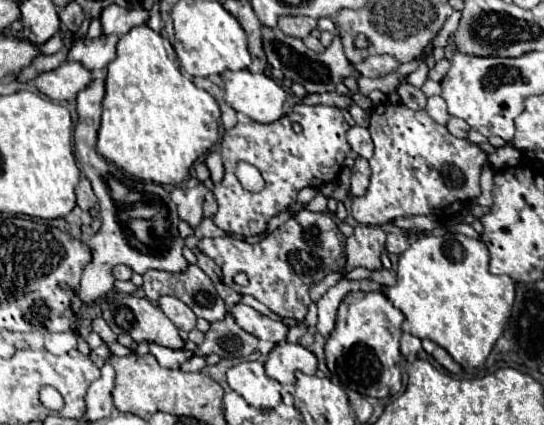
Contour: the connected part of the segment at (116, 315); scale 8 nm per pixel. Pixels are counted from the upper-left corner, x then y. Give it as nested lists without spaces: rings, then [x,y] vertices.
[[[124,296],[118,300],[112,298],[110,302],[104,304],[102,318],[116,334],[130,334],[132,340],[138,344],[140,342],[154,342],[154,344],[160,344],[160,346],[172,348],[172,350],[184,348],[184,340],[180,338],[178,328],[164,316],[164,312],[158,306],[152,306],[146,298],[138,298],[138,296]]]

